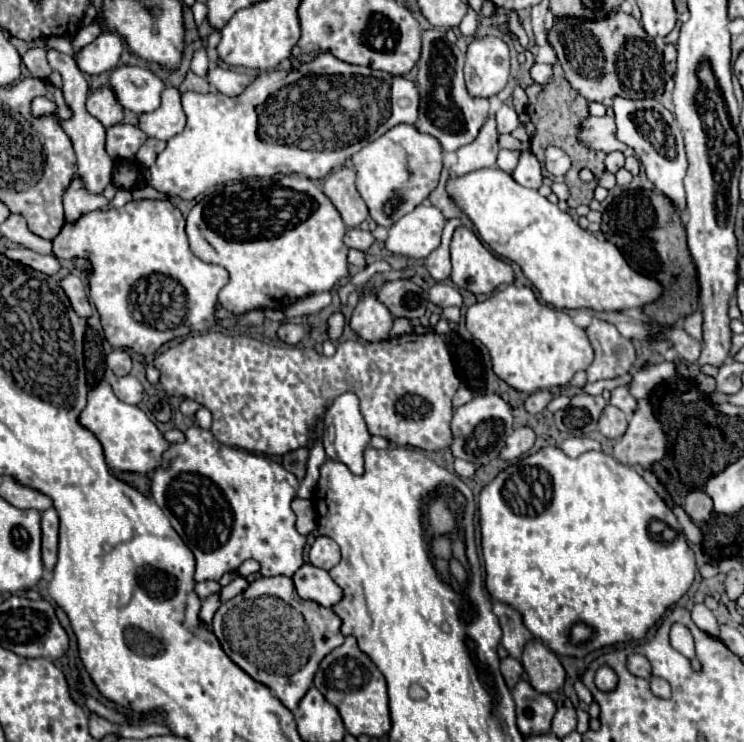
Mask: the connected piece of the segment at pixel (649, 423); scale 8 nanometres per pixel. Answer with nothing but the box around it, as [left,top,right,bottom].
[614,399,666,469]

